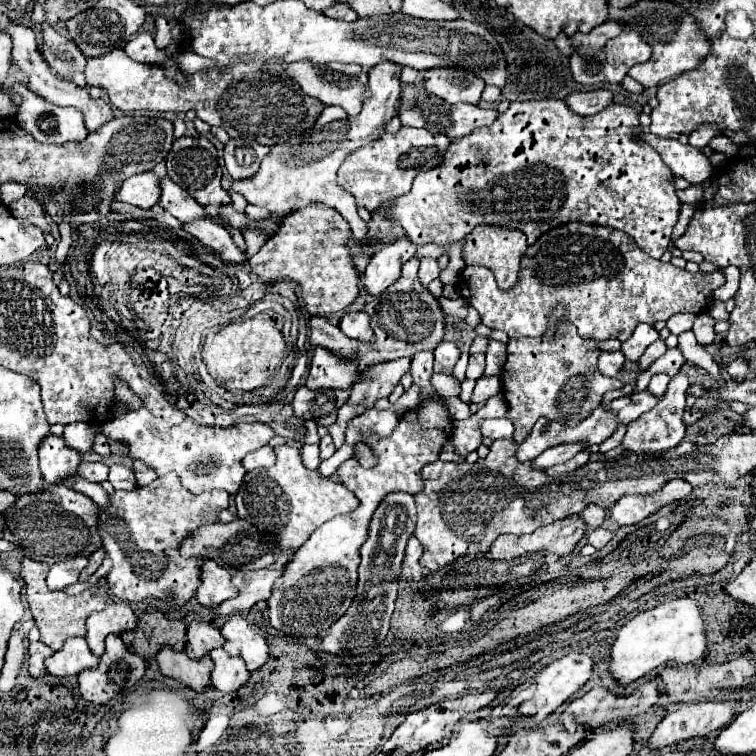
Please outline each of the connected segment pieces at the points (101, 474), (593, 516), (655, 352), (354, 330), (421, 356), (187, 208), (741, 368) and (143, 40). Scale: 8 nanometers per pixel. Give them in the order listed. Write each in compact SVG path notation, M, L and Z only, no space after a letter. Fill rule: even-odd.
M85 460L79 464L79 470L77 470L77 474L81 474L83 478L87 478L91 482L107 480L107 472L109 472L107 464L103 464L103 462L85 462Z
M589 504L589 506L585 506L585 510L579 512L579 518L581 518L587 526L591 526L591 530L595 530L595 528L601 526L601 522L603 522L603 518L605 518L605 512L603 512L601 506Z
M655 340L655 342L643 352L643 356L639 358L639 366L641 366L641 370L647 370L649 364L651 364L653 360L657 360L665 350L667 350L665 340Z
M347 312L341 318L339 328L349 338L363 340L363 342L373 340L373 332L371 332L371 326L369 326L369 316L365 312Z
M423 350L423 352L417 352L411 360L411 376L413 376L413 382L417 386L421 386L421 394L423 394L423 400L427 398L437 398L433 386L429 384L429 378L433 374L433 352L431 350Z
M161 176L159 180L161 196L159 206L165 208L169 214L173 214L181 222L191 222L195 218L203 218L203 208L195 202L195 198L185 192L179 184L175 184L169 176Z
M741 358L731 360L731 362L721 362L721 360L717 360L717 364L719 364L723 370L727 370L727 374L733 376L733 380L737 380L737 382L743 382L745 376L747 376L747 372L749 372L747 362L741 360Z
M143 32L143 34L137 34L133 40L129 40L125 44L125 54L129 58L133 58L135 62L141 62L141 64L161 64L165 60L165 52L159 50L153 42L153 36L149 32Z

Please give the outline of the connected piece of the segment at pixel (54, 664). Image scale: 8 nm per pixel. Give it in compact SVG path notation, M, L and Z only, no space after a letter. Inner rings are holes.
M67 638L63 648L45 660L47 672L53 676L73 676L83 668L95 668L99 658L89 650L85 638Z

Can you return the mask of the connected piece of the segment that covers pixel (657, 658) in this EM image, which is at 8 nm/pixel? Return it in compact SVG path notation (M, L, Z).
M679 596L667 600L655 608L639 612L627 624L621 626L617 640L611 648L609 672L621 684L629 684L649 674L657 666L689 664L705 652L705 616L699 602L691 596Z

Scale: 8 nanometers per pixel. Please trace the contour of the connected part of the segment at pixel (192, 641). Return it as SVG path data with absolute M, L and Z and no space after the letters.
M193 620L187 626L187 642L185 642L185 652L191 658L201 658L211 652L211 648L223 646L223 636L219 634L219 628L213 626L211 622L203 620Z

